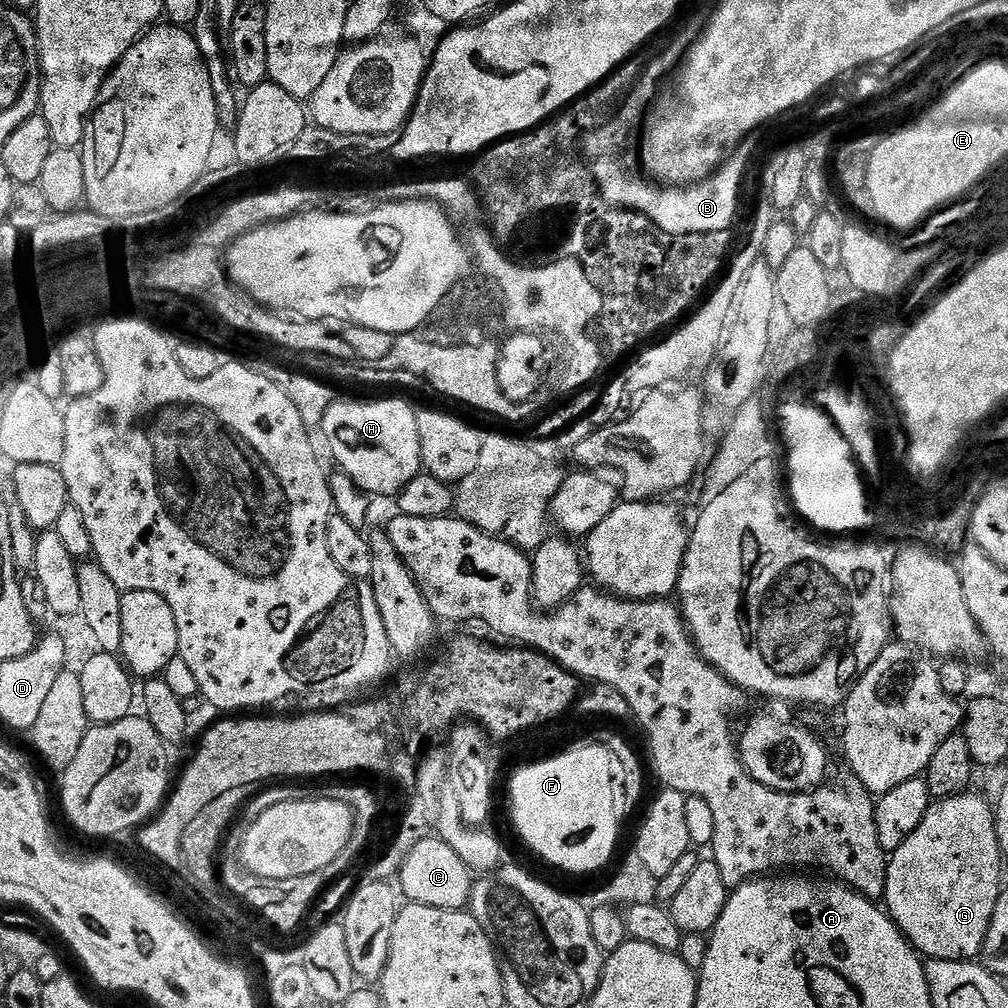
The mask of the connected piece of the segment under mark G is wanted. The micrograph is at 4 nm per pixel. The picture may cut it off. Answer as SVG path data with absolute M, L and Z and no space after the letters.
M965 790L959 796L945 796L937 799L922 818L918 830L914 830L914 834L910 834L910 838L906 838L906 842L902 842L902 846L898 846L898 850L891 853L888 862L886 890L884 891L883 898L886 911L895 920L898 927L900 927L900 933L908 939L908 943L920 953L921 957L928 960L975 961L979 957L982 946L984 945L984 939L990 928L990 922L994 918L996 903L1002 891L1002 885L1000 885L1000 863L1002 863L1002 857L1000 855L998 834L996 833L996 813L993 805L989 801L987 804L982 797L975 796L972 790Z

